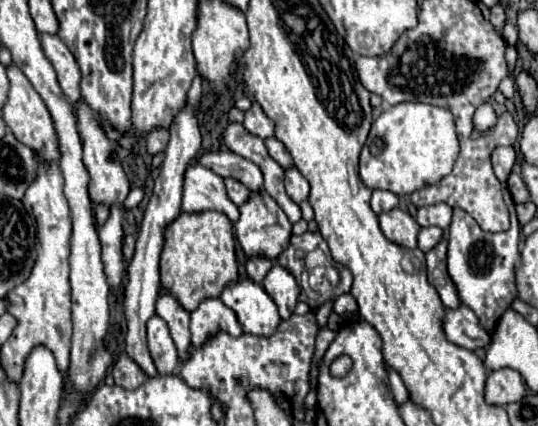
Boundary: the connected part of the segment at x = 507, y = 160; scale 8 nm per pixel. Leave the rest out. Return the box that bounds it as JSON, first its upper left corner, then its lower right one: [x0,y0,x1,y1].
[447,147,519,333]

